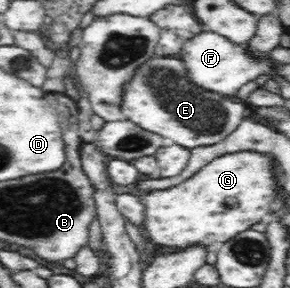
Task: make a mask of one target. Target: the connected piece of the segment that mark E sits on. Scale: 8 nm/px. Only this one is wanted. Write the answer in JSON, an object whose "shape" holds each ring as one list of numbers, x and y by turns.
{"shape":[[178,56,150,58,125,86,122,113,140,128,189,150,222,142,251,113,251,107,245,102,233,102,229,96,198,89,184,74,186,67,182,66]]}

